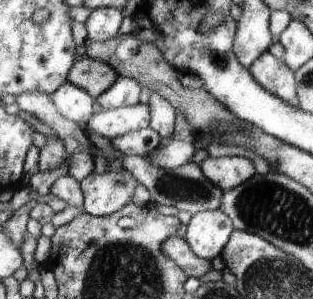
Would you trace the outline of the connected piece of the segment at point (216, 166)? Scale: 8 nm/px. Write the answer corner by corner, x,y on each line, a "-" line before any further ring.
207,157
199,163
203,175
219,189
231,190
245,183
256,175
255,165
251,159
244,157

